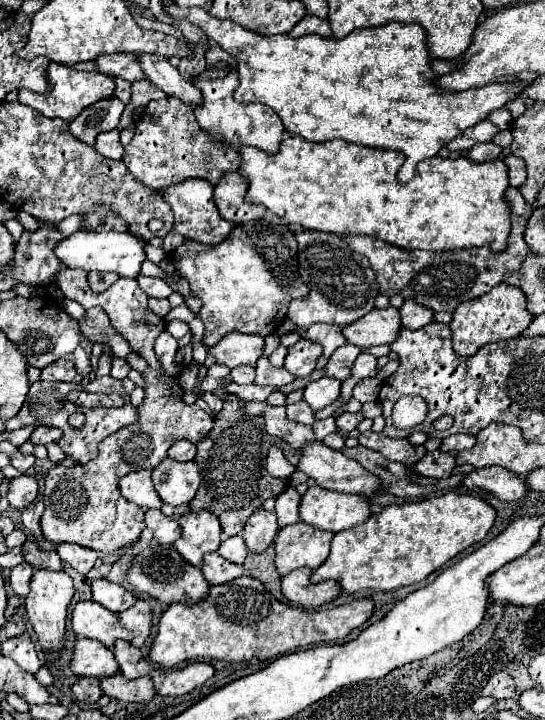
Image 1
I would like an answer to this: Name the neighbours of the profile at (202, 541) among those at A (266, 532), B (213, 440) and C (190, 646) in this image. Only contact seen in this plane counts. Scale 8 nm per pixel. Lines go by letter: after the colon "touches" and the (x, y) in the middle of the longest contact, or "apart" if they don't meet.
A: apart
B: touches (214, 516)
C: apart

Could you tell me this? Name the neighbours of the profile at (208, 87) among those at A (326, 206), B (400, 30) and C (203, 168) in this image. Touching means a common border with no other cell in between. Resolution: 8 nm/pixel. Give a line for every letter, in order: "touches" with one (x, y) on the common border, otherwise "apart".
A: touches (262, 149)
B: touches (258, 103)
C: touches (208, 135)

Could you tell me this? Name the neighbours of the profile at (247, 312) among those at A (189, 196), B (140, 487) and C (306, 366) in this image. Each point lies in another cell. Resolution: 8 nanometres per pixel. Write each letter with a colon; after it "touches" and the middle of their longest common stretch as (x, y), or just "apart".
A: touches (209, 244)
B: apart
C: apart

